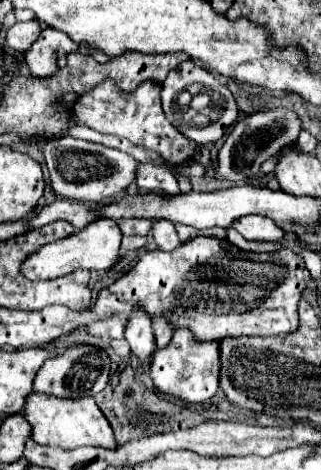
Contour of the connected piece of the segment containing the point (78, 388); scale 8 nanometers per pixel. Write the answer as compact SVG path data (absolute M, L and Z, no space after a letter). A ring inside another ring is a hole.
M79 343L75 347L65 349L63 355L57 355L57 357L43 363L43 367L39 369L39 373L35 377L33 391L53 395L53 397L63 397L63 399L79 399L79 397L87 397L87 395L95 397L99 391L105 389L107 379L109 379L107 353L99 347Z

